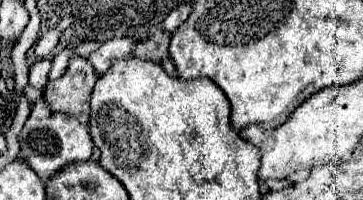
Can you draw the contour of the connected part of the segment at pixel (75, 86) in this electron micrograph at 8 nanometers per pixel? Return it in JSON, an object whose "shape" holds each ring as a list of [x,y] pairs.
{"shape":[[[73,37],[73,39],[71,39],[69,49],[71,49],[73,53],[71,53],[69,67],[67,67],[65,75],[59,77],[59,79],[55,79],[55,81],[49,81],[49,83],[45,85],[45,89],[43,89],[43,99],[47,101],[51,113],[67,113],[67,115],[73,115],[73,117],[77,117],[79,123],[83,123],[83,125],[89,123],[89,95],[91,95],[91,91],[93,91],[95,81],[99,79],[99,73],[97,73],[95,67],[87,61],[87,57],[77,55],[77,47],[79,47],[81,43],[85,43],[85,41],[91,41],[91,39],[87,39],[87,37]]]}

